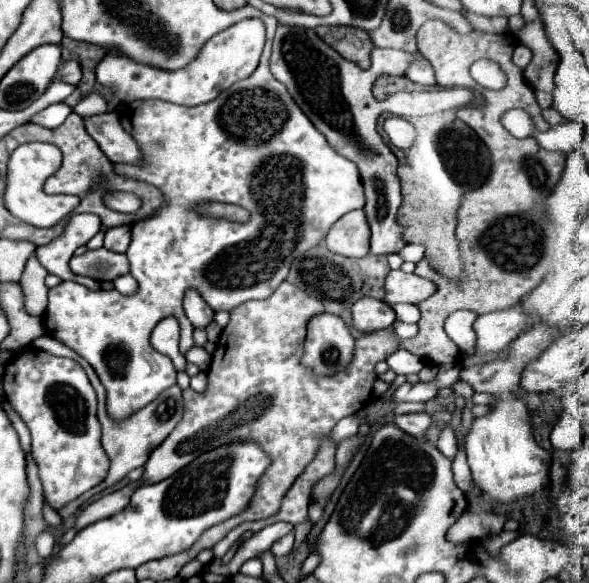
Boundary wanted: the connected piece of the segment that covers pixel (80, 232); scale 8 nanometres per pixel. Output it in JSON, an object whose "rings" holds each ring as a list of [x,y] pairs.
{"rings":[[[75,214],[75,216],[71,216],[65,232],[59,238],[55,238],[53,242],[49,242],[45,246],[37,246],[35,256],[49,274],[59,276],[61,280],[73,280],[87,288],[99,288],[99,282],[95,282],[93,278],[77,276],[69,268],[69,260],[71,260],[73,252],[79,246],[87,244],[99,232],[99,228],[101,228],[101,222],[97,216]]]}

